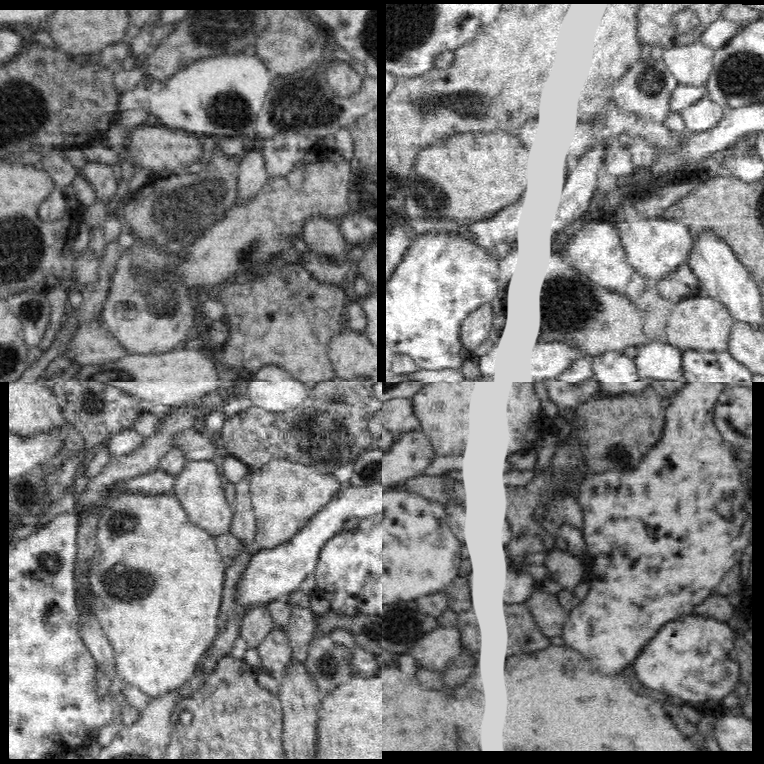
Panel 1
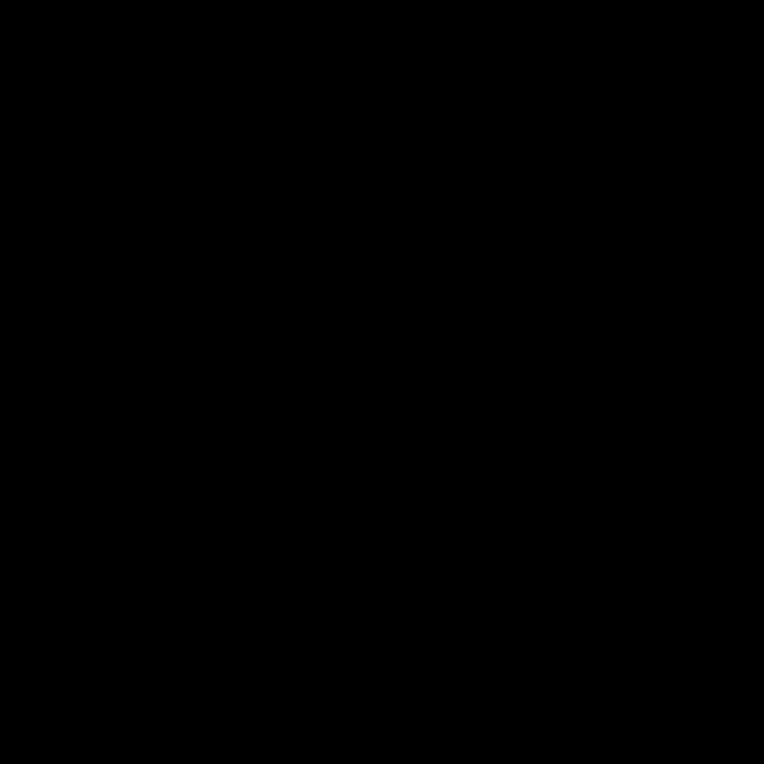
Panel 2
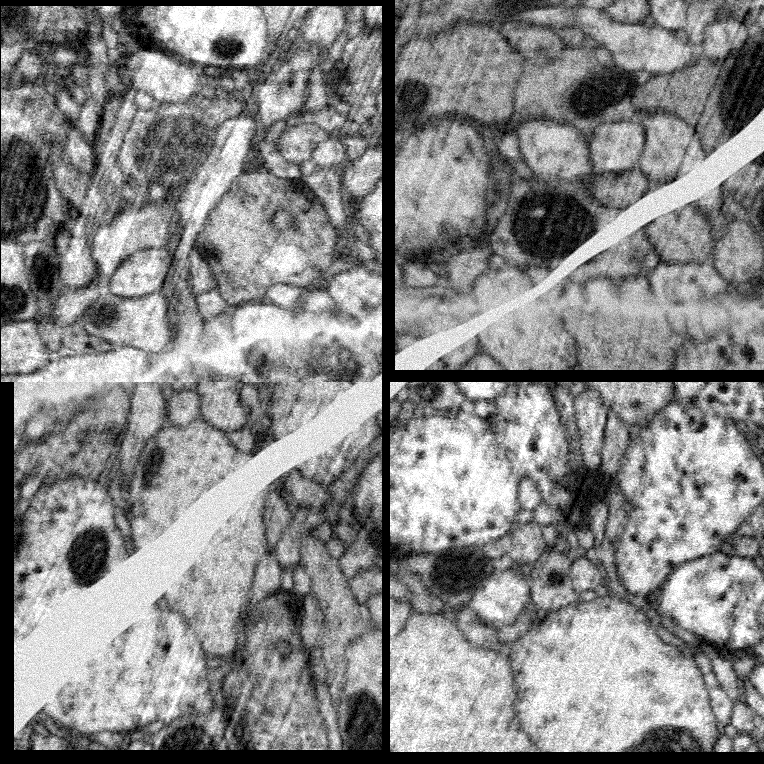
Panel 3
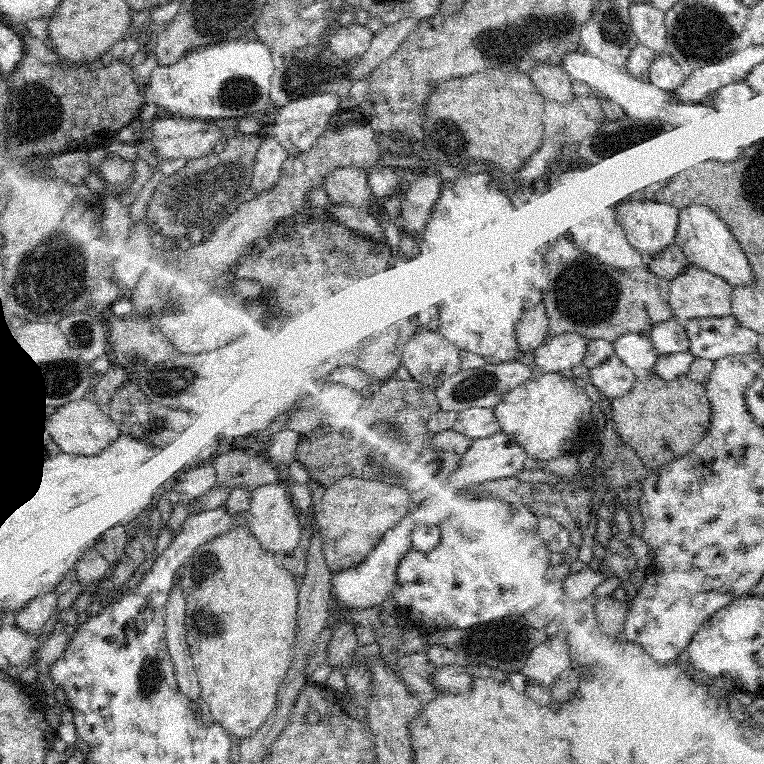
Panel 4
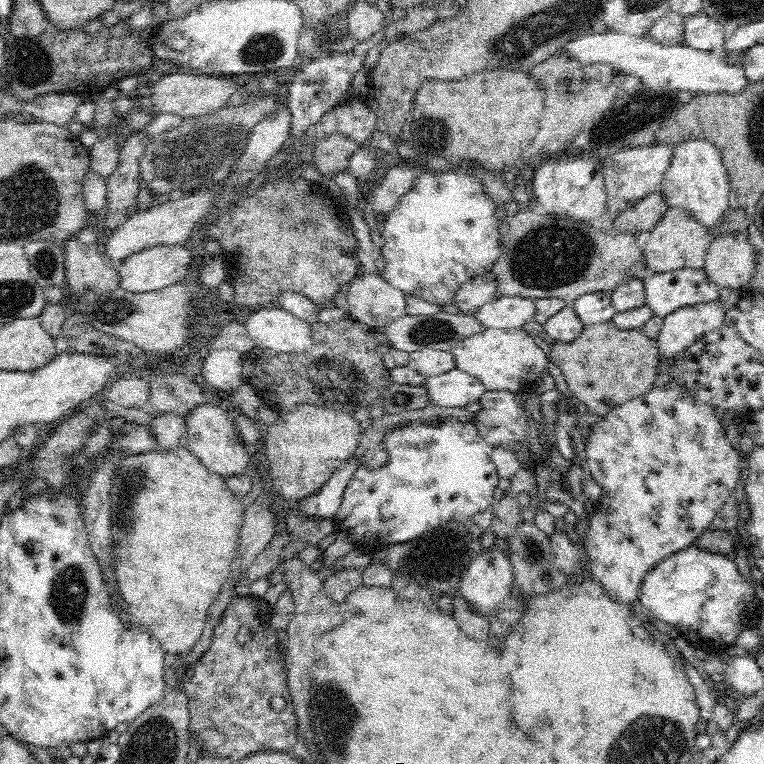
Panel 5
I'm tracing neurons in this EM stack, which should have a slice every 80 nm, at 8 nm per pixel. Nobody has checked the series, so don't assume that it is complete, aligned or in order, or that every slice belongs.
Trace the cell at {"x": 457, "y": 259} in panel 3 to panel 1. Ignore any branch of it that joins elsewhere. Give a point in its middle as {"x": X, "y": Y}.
{"x": 477, "y": 328}

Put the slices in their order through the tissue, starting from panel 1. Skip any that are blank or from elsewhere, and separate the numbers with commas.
1, 4, 5, 3

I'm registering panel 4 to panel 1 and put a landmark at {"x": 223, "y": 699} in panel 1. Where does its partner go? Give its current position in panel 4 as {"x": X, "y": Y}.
{"x": 309, "y": 728}

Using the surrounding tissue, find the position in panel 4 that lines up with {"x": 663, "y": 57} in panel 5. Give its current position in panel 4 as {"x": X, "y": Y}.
{"x": 634, "y": 92}

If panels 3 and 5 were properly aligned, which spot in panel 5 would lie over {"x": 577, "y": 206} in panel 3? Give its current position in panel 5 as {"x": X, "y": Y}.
{"x": 582, "y": 240}

